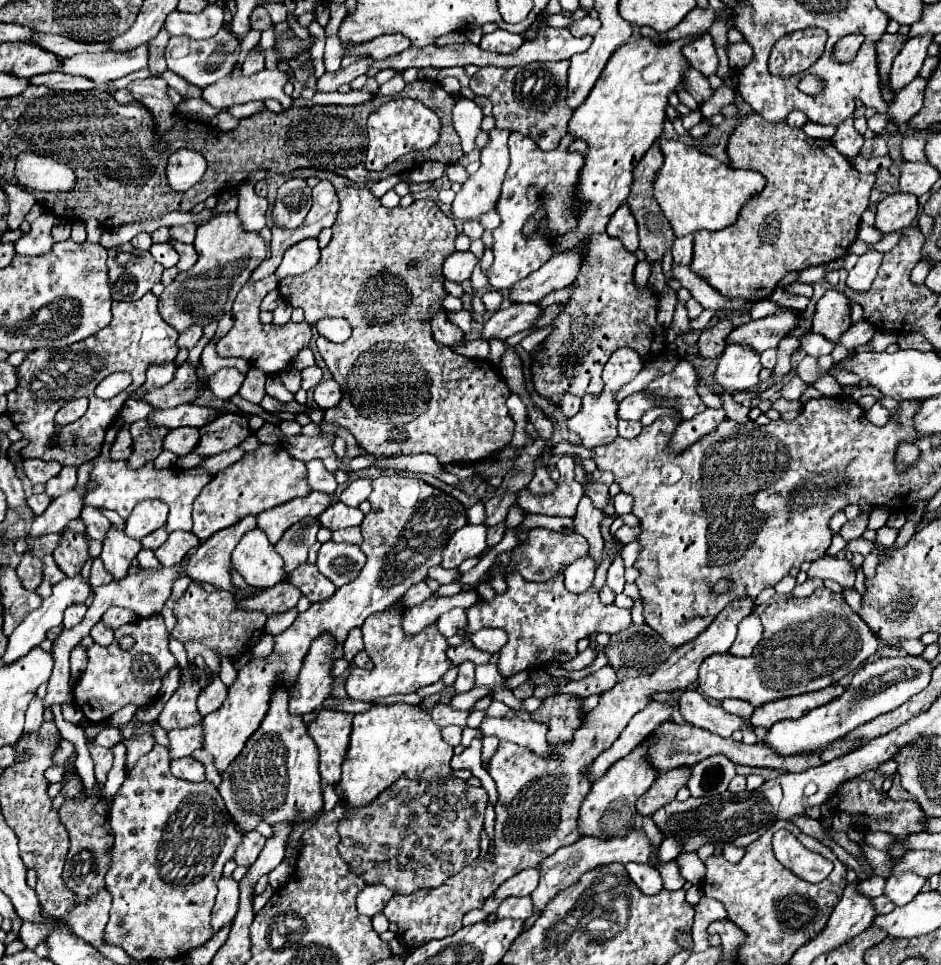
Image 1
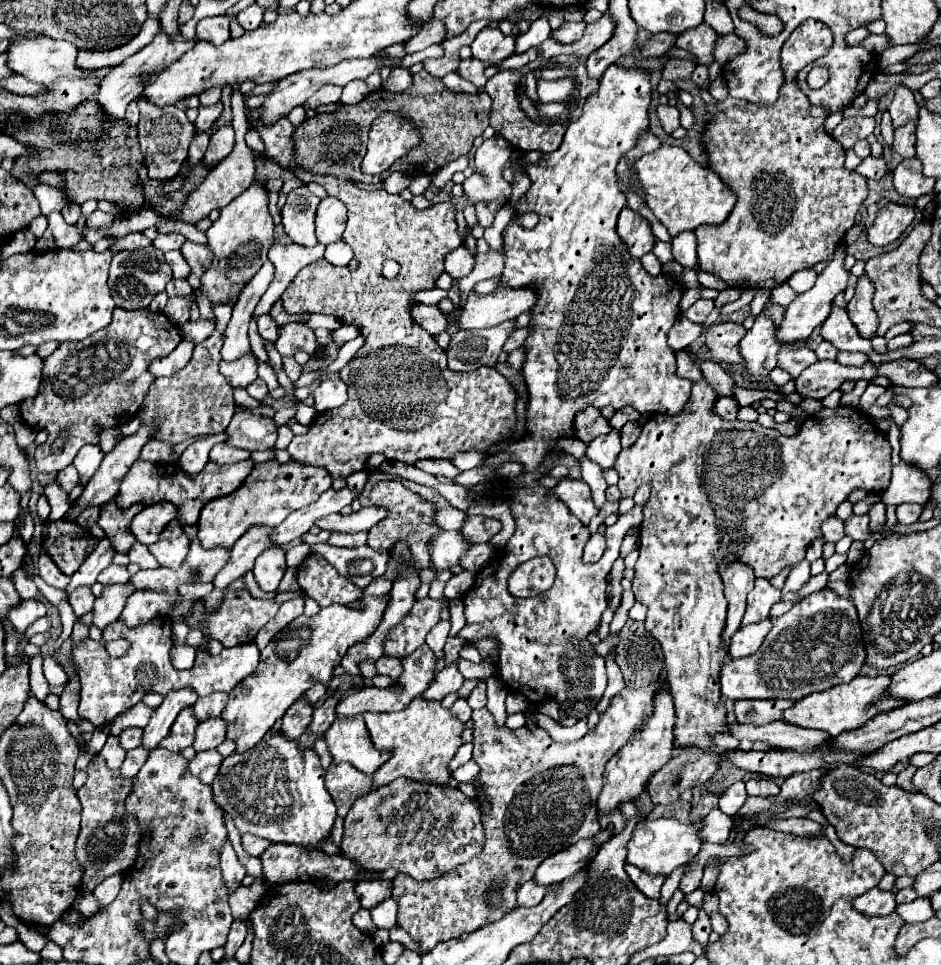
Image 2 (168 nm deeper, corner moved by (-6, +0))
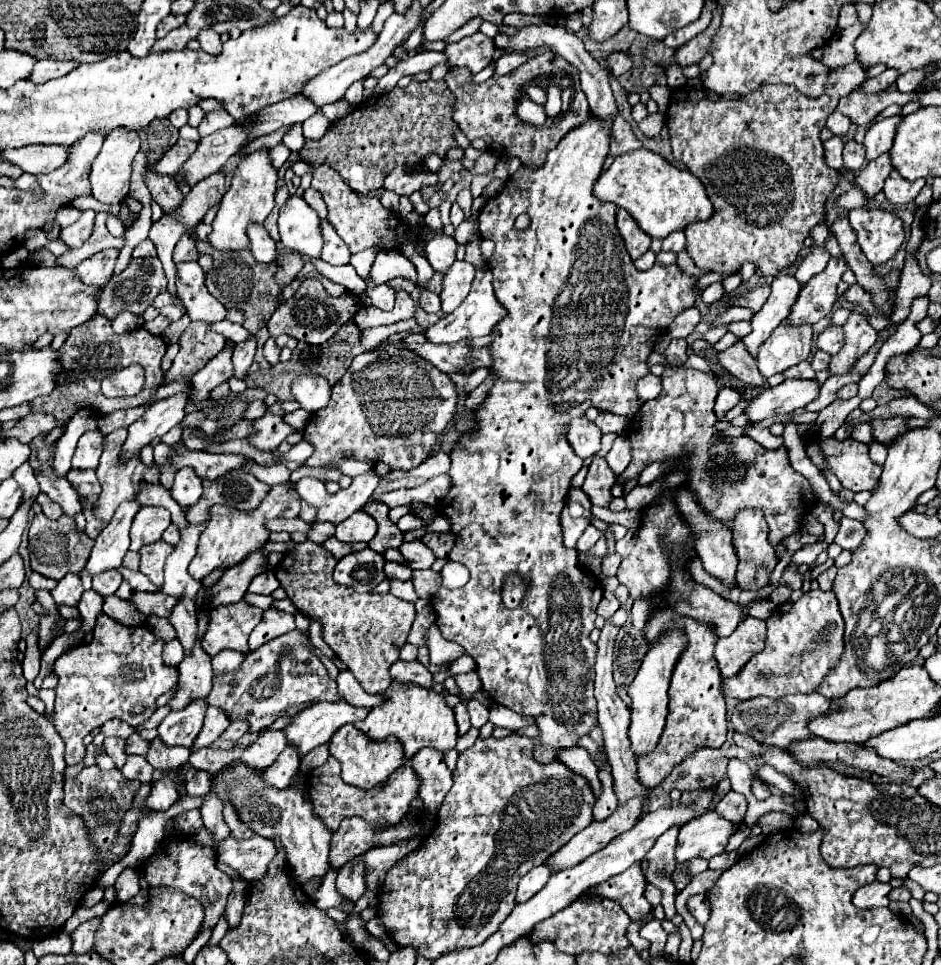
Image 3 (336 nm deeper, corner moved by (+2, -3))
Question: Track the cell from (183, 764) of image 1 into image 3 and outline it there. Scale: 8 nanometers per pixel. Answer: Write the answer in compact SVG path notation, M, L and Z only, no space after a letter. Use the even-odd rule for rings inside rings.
M203 770L197 772L197 776L185 784L185 790L187 790L189 796L205 796L211 790L209 774L203 772Z

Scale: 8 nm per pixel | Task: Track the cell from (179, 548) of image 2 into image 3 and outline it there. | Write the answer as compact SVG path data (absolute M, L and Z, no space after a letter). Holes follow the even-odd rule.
M163 540L147 544L139 550L139 554L141 554L139 572L143 572L159 588L163 586L163 564L171 552L173 552L173 546Z

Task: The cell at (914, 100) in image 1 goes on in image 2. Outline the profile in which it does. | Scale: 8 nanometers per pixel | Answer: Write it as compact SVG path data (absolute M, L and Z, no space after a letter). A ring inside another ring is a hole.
M917 117L911 119L911 123L905 123L903 127L897 127L894 131L894 142L891 146L892 160L889 163L889 171L897 167L897 163L905 157L915 157Z

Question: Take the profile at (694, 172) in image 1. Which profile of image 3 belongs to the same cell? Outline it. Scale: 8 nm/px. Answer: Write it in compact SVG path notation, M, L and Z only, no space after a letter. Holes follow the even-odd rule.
M639 148L617 156L615 162L599 176L593 194L603 202L613 202L617 208L627 210L635 222L653 238L667 238L675 230L683 230L691 222L711 218L713 206L699 178L687 170L679 170L663 156Z

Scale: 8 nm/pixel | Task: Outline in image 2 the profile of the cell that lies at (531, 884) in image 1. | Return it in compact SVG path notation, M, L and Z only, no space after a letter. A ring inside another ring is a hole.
M603 829L593 839L581 839L575 845L547 857L535 871L533 881L547 887L551 883L559 883L571 875L575 875L585 863L595 855L595 847L601 847L607 839L611 839L611 831Z

